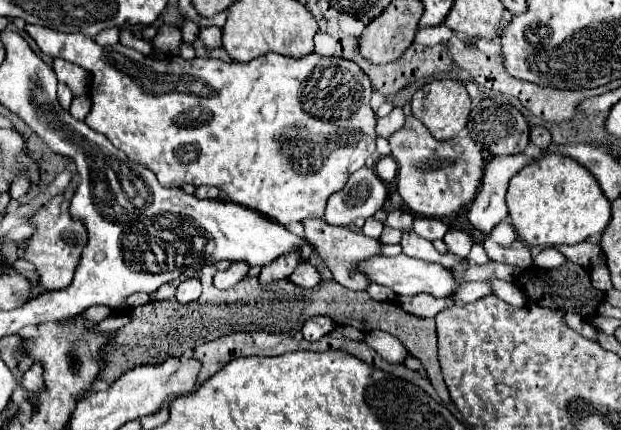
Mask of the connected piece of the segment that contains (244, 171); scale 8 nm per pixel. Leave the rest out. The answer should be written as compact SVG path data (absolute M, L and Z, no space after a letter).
M26 25L26 31L36 41L36 45L40 47L40 51L44 55L70 61L70 63L86 69L92 75L92 85L90 85L92 107L84 119L86 125L98 133L104 133L134 163L140 163L146 169L150 169L158 177L162 187L212 185L212 187L224 191L232 203L244 205L248 209L256 209L258 213L264 213L264 217L268 217L280 225L288 225L292 221L302 221L306 217L324 217L328 197L332 193L344 189L350 175L354 171L358 171L360 167L364 167L366 159L376 151L376 131L374 129L376 129L378 117L370 107L370 93L372 93L370 79L352 61L338 59L338 57L322 57L316 53L310 53L310 55L300 57L300 59L290 59L284 55L268 53L268 55L262 55L250 63L234 63L234 61L222 63L218 59L198 59L198 57L192 61L186 61L186 59L174 57L174 55L168 55L166 59L158 61L158 59L146 57L146 55L142 55L142 53L138 53L138 51L134 51L122 43L102 47L92 37L84 37L82 33L58 33L58 31L52 31L48 27L38 27L38 25Z

